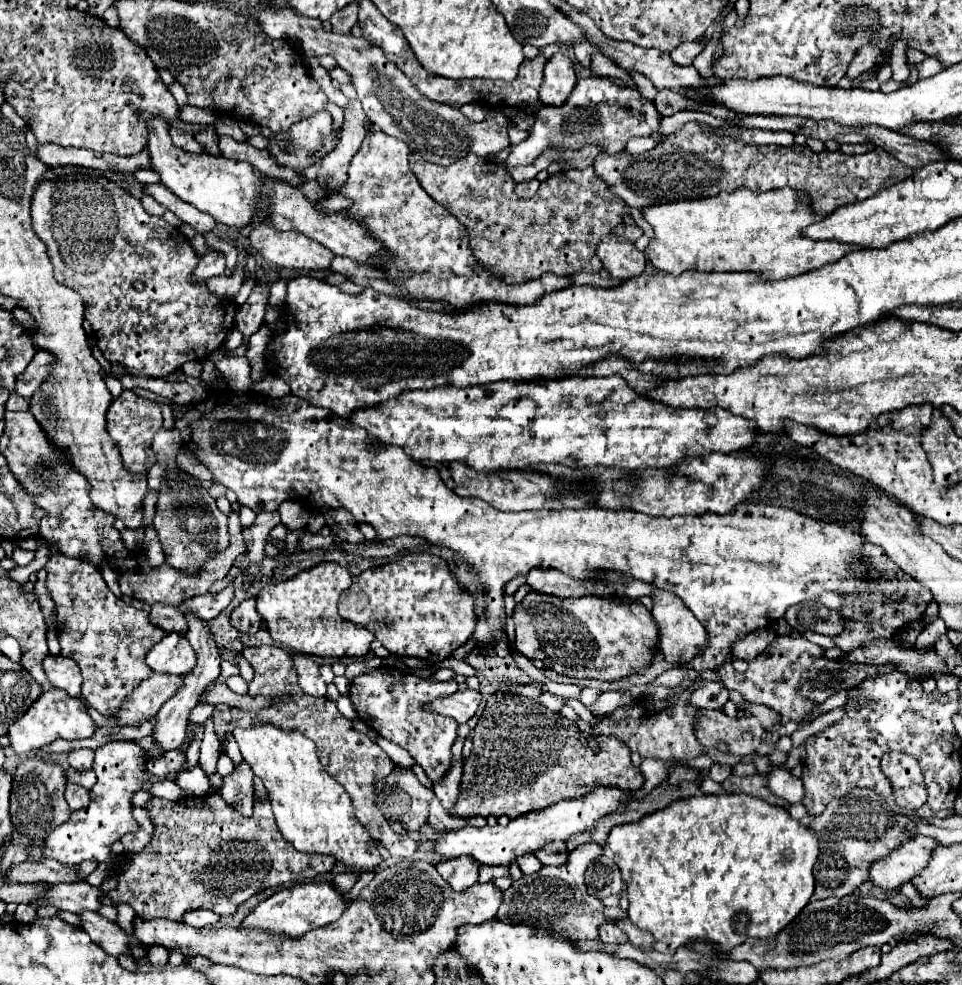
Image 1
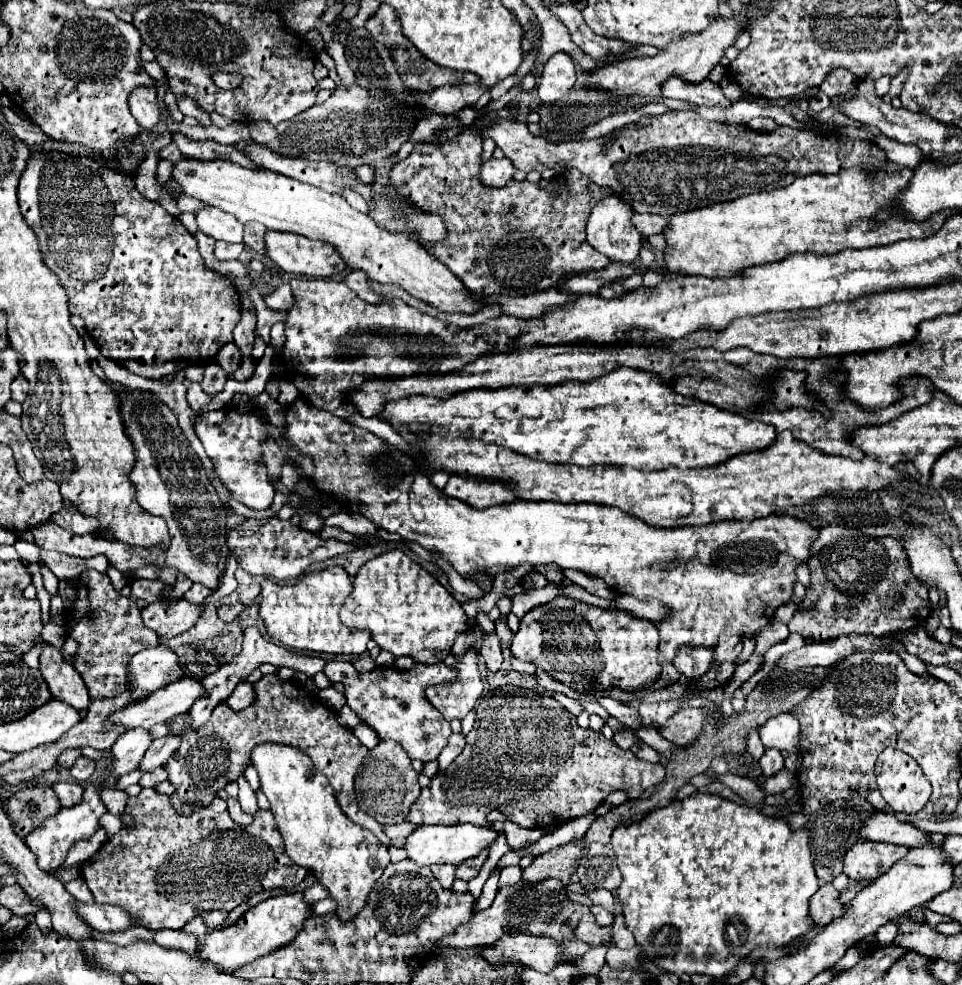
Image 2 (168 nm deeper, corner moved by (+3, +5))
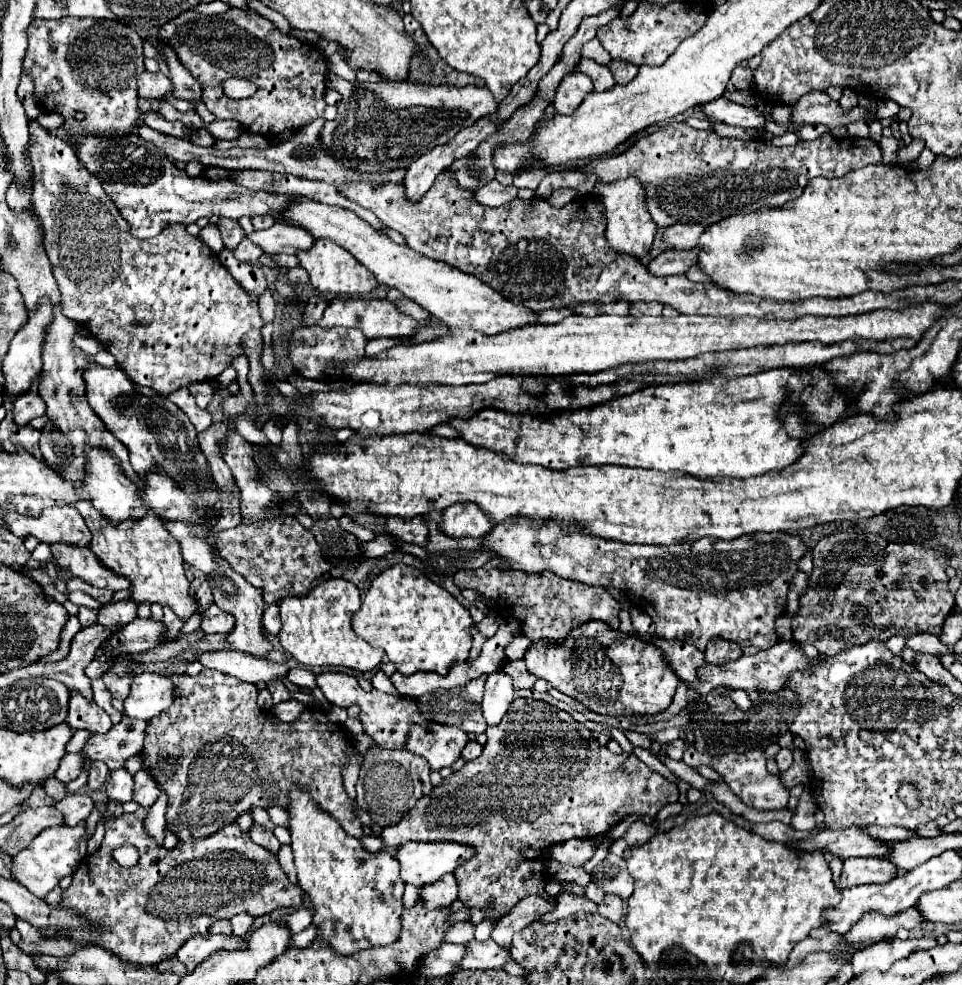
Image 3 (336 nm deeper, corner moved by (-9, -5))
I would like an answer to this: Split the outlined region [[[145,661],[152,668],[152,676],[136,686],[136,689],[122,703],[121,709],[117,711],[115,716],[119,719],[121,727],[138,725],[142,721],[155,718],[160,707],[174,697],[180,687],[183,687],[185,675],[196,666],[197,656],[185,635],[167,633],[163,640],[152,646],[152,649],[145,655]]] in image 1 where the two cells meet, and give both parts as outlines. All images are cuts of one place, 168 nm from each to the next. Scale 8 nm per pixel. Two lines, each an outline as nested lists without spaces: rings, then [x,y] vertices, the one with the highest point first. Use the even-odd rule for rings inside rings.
[[[167,633],[167,636],[145,655],[153,672],[187,675],[196,666],[197,656],[185,635]]]
[[[153,672],[131,692],[117,711],[119,726],[138,725],[156,717],[160,707],[184,685],[185,675]]]

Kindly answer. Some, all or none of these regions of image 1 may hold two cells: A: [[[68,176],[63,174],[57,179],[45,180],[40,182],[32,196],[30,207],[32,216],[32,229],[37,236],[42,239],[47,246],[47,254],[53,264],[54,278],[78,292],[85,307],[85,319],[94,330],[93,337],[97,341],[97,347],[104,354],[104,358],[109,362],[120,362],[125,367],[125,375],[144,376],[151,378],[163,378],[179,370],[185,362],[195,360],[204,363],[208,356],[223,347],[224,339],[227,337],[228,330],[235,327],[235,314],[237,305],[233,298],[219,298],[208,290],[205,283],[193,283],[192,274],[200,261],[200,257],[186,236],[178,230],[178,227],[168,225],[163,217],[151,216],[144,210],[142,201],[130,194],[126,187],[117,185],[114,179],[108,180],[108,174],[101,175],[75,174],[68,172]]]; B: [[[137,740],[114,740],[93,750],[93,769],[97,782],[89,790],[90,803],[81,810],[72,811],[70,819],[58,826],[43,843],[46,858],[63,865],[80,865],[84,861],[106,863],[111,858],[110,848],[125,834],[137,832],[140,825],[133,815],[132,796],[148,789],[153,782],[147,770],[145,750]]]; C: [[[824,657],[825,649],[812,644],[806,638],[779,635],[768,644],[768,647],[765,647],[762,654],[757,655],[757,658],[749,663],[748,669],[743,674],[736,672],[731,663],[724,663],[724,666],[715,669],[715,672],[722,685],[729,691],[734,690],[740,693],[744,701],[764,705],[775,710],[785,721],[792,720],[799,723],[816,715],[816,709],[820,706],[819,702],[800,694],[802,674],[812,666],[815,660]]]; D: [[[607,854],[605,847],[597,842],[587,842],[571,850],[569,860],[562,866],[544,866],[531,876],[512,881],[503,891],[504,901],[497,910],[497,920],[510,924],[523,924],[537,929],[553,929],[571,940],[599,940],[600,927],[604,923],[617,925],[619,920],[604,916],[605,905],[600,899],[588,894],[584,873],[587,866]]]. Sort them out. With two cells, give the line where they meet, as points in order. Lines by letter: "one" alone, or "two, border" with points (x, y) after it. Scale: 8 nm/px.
A: one
B: one
C: one
D: one

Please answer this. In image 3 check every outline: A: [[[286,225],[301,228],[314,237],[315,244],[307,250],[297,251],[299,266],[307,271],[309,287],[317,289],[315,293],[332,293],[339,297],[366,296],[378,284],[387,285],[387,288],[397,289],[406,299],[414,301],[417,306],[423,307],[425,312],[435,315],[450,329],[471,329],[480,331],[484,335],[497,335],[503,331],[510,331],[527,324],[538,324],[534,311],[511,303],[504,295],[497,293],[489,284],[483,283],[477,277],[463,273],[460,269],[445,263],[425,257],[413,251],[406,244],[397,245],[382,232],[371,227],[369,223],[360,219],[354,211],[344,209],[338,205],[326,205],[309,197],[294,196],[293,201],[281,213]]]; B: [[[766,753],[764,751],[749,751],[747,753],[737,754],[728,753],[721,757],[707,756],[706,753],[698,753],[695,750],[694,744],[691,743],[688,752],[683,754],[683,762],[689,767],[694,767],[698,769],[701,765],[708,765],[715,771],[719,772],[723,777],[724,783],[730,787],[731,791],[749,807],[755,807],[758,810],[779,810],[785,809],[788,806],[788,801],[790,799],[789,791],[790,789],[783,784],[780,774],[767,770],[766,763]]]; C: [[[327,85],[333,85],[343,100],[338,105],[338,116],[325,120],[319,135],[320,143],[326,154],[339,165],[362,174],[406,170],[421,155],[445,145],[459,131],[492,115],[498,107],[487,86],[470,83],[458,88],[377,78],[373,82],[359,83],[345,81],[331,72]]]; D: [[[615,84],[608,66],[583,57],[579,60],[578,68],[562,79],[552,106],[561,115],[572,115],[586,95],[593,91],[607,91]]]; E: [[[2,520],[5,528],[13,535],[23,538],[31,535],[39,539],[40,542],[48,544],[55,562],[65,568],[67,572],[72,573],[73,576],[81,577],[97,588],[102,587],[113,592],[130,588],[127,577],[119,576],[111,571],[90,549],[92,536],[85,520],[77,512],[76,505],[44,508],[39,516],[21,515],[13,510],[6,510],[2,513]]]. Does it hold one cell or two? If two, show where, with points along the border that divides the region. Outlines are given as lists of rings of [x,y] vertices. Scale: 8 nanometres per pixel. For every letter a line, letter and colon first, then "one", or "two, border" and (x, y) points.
A: two, border (316, 240), (318, 238), (326, 238), (340, 244), (372, 274), (378, 283)
B: one
C: one
D: two, border (576, 69), (583, 72), (592, 81), (594, 90)
E: two, border (49, 545), (60, 541), (80, 546), (89, 546)

